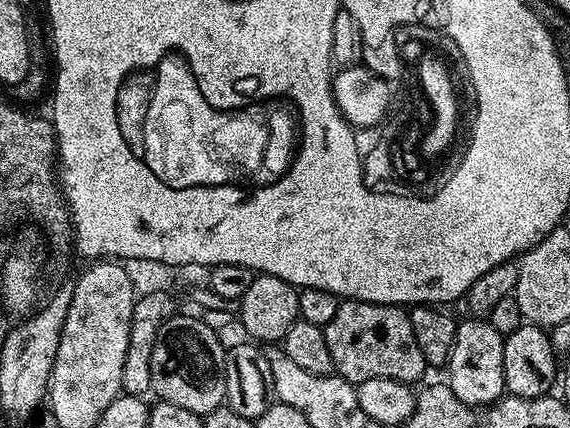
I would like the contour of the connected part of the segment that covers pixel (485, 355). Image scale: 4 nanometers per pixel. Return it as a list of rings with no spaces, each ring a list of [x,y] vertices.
[[[468,318],[457,325],[455,346],[451,350],[451,358],[447,365],[447,383],[449,389],[459,398],[459,402],[468,404],[474,410],[492,406],[506,395],[503,378],[503,346],[505,337],[495,330],[485,318]]]

